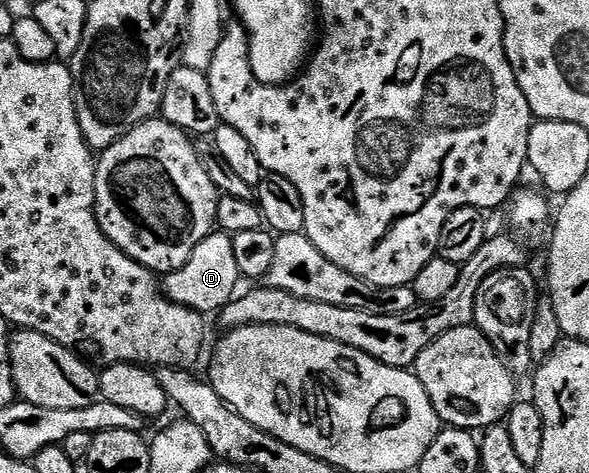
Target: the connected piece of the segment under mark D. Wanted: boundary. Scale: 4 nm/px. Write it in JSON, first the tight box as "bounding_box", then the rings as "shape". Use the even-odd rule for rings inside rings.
{"bounding_box":[163,233,242,313],"shape":[[[214,233],[195,245],[195,253],[187,261],[185,267],[178,271],[170,271],[163,279],[163,293],[172,303],[189,307],[202,313],[220,312],[238,294],[237,283],[242,282],[239,265],[235,262],[235,245],[233,236]]]}

